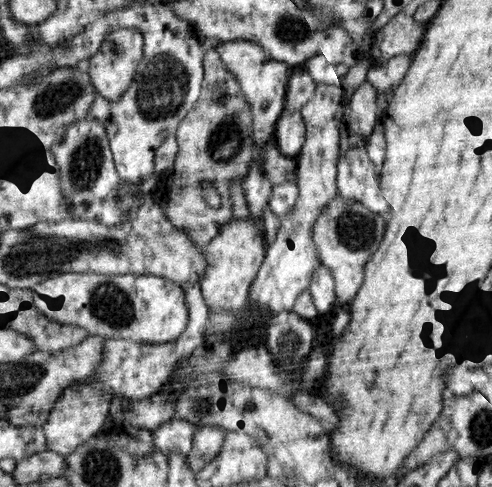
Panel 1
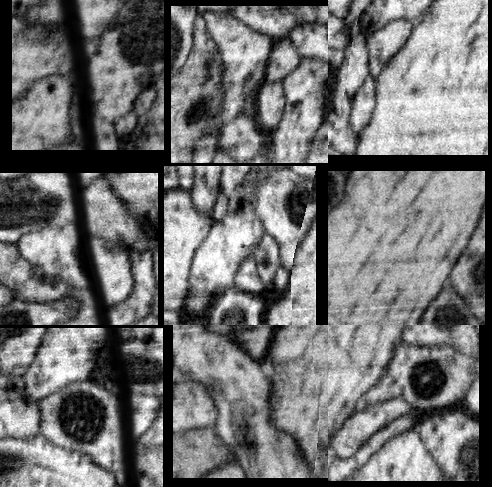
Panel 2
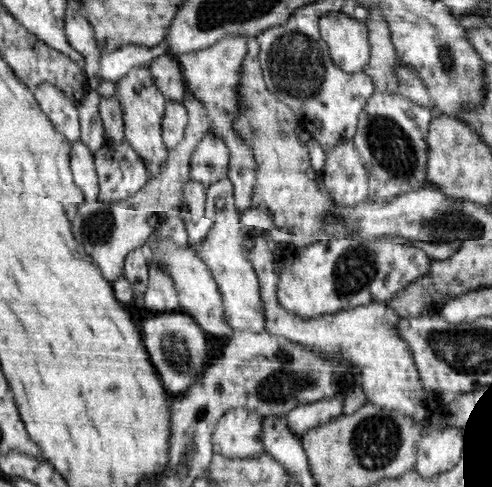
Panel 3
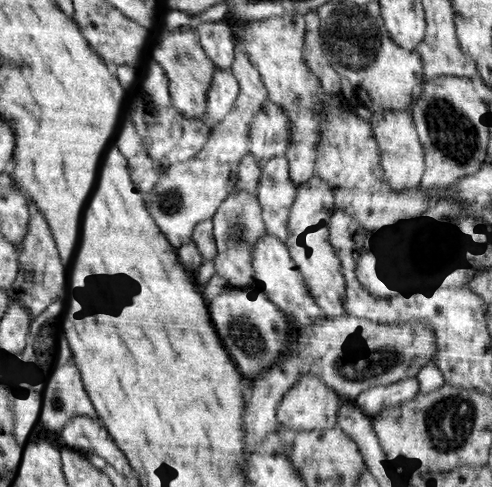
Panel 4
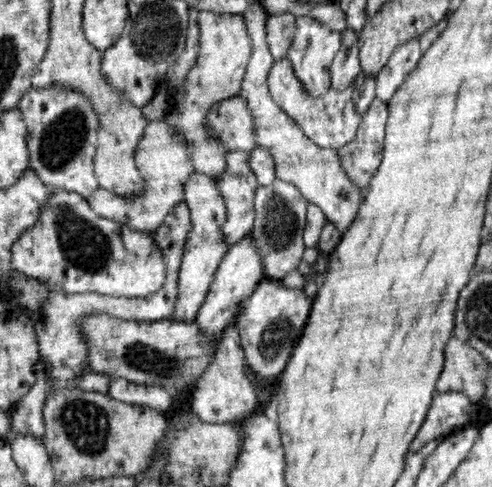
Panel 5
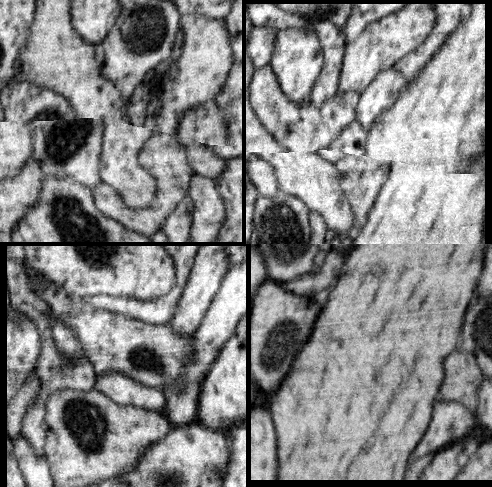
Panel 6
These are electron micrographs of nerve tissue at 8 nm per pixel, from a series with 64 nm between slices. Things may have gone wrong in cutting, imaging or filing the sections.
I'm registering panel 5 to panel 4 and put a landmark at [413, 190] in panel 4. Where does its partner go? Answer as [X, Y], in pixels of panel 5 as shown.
[107, 192]

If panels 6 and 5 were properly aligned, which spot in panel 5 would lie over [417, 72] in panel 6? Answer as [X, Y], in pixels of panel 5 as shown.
[433, 49]

